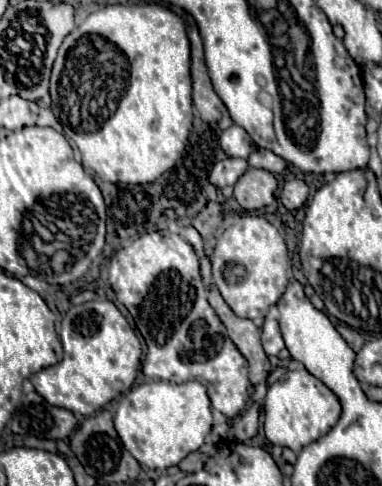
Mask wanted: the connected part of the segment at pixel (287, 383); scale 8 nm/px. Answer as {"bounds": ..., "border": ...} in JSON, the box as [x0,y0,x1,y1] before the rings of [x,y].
{"bounds":[265,369,339,453],"border":[[[307,369],[289,371],[281,381],[273,383],[265,395],[265,435],[269,443],[289,447],[299,453],[307,443],[323,437],[339,419],[339,399]]]}

